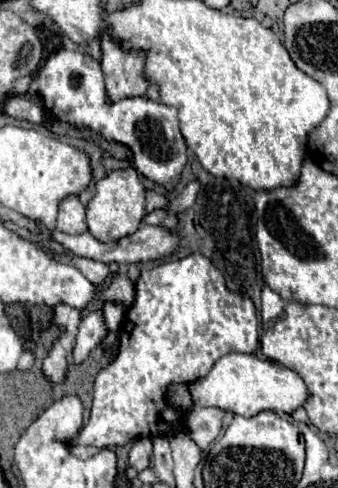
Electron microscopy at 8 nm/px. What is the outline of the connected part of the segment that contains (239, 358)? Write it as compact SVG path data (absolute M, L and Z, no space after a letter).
M228 353L222 359L218 359L204 379L190 383L190 393L194 405L212 405L244 417L252 417L268 409L276 413L292 413L298 407L302 407L310 397L306 383L296 371L276 361L258 359L256 355L244 353Z

